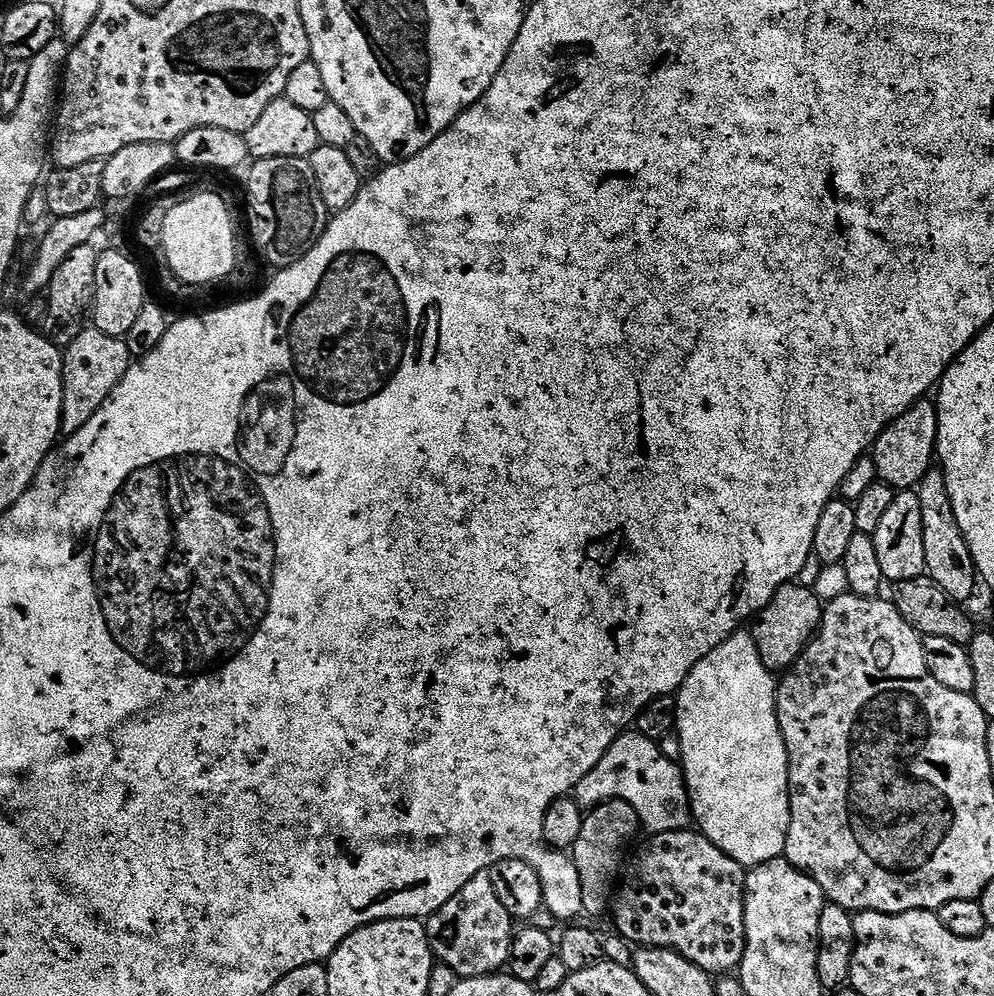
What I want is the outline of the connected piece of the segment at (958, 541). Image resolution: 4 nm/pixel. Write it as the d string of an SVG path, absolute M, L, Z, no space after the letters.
M931 470L925 474L918 485L918 495L922 502L922 530L926 546L926 562L924 567L927 575L932 575L931 583L944 591L951 600L965 602L972 596L978 585L976 563L972 560L972 551L968 548L965 533L960 530L960 521L946 490L944 473Z

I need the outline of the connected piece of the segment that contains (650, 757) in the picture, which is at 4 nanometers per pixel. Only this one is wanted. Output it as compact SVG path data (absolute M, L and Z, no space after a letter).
M621 731L610 750L599 760L598 766L594 766L594 770L587 772L576 784L574 792L577 803L587 808L601 799L605 802L627 800L637 815L642 816L643 825L649 827L653 835L683 831L691 819L683 771L660 748L657 741L646 738L640 732Z

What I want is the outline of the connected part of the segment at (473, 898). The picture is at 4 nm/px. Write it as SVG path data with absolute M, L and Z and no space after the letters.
M480 872L450 901L448 907L443 909L442 917L448 924L456 920L456 936L464 940L464 944L472 952L481 952L484 956L467 956L460 948L448 944L444 949L439 949L438 956L445 960L454 971L460 972L461 977L487 976L505 967L510 956L510 948L514 939L514 917L506 910L502 898L498 898L496 886L488 872Z

